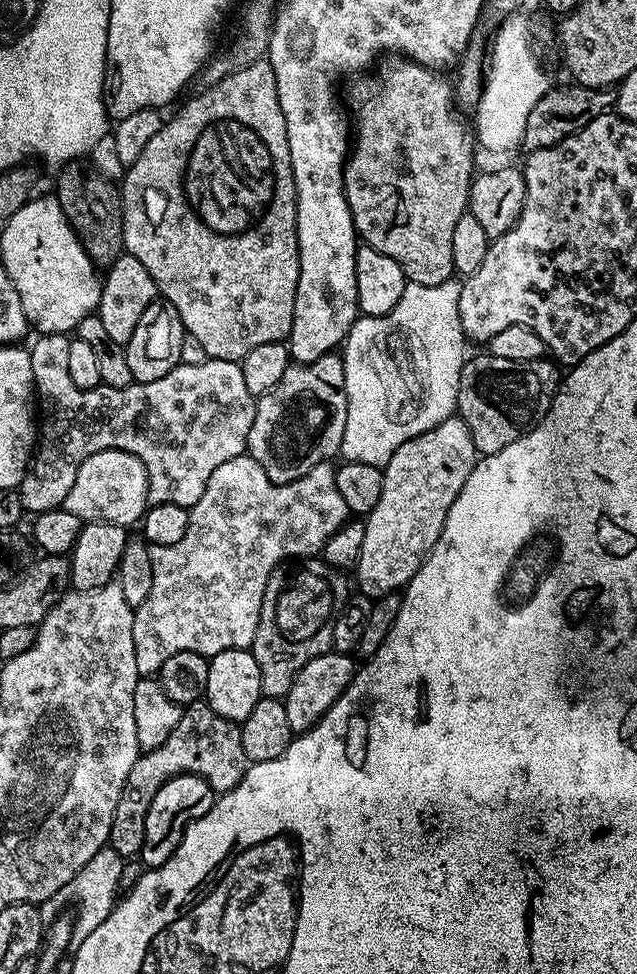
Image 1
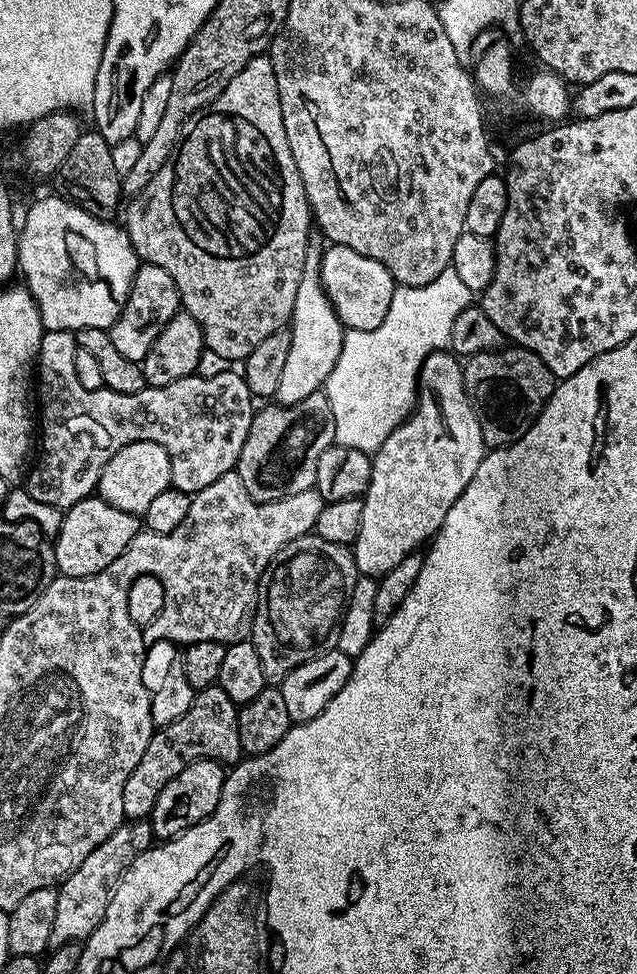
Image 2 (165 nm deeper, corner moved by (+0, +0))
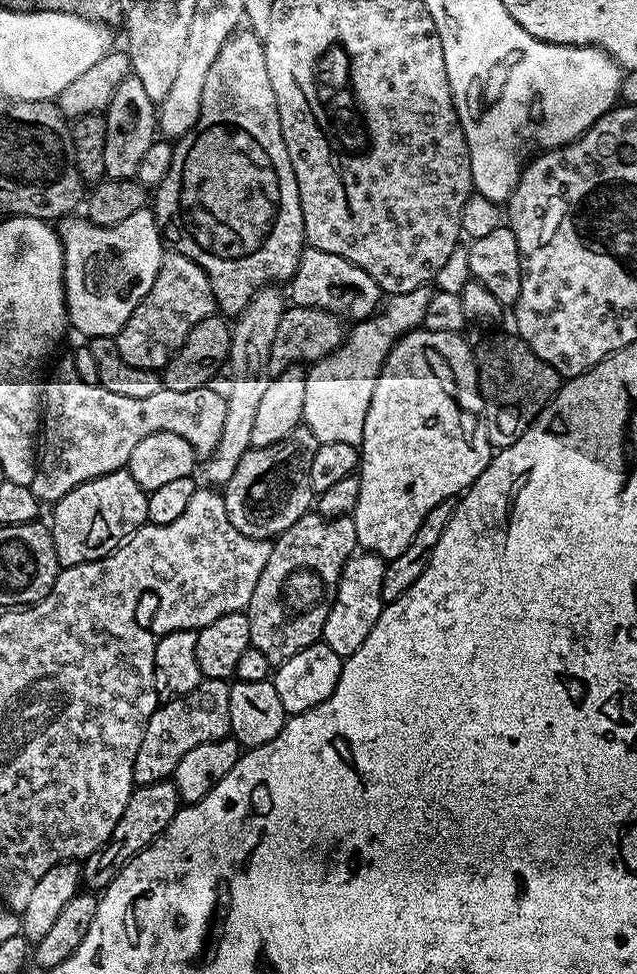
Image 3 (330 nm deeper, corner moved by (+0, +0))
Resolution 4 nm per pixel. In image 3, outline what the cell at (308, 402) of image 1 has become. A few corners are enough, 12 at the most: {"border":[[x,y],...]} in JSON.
{"border":[[301,426],[242,454],[222,489],[246,538],[272,540],[314,504],[320,441]]}

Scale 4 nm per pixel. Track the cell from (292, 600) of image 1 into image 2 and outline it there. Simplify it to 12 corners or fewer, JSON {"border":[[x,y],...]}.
{"border":[[314,534],[260,575],[269,685],[336,648],[353,549]]}

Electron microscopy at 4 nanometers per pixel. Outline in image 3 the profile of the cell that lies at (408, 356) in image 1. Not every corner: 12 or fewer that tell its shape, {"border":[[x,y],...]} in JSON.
{"border":[[432,292],[389,295],[307,369],[303,423],[362,442],[388,352],[423,325]]}

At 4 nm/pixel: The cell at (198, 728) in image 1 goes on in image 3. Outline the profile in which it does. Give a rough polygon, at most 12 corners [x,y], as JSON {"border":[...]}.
{"border":[[201,679],[146,722],[133,785],[168,780],[229,739],[227,680]]}

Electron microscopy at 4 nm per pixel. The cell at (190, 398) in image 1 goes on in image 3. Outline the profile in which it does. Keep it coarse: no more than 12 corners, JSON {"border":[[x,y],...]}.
{"border":[[75,355],[42,388],[30,490],[55,504],[121,471],[155,432],[211,456],[215,387],[122,398],[82,382]]}

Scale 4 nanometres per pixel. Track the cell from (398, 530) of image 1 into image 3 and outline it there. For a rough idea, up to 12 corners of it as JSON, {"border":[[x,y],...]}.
{"border":[[406,332],[351,517],[386,562],[492,461],[474,348]]}

